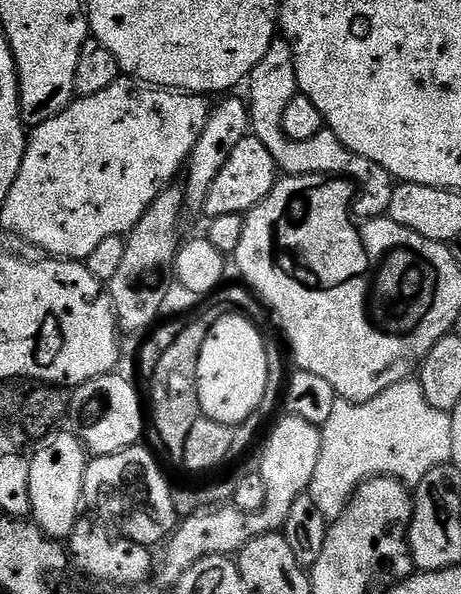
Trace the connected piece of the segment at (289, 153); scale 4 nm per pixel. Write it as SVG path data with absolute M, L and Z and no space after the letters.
M283 38L274 39L273 45L263 54L259 66L251 70L247 81L247 103L249 105L249 127L252 135L267 146L271 158L275 158L278 169L285 176L325 176L326 174L344 174L354 185L361 187L361 200L365 204L377 204L378 213L385 214L389 211L391 194L395 187L395 181L383 166L371 162L362 156L356 156L335 134L328 130L322 130L315 134L315 138L306 140L292 140L287 138L281 123L283 122L283 110L285 104L291 102L291 98L298 95L297 79L295 78L295 62L289 43Z

